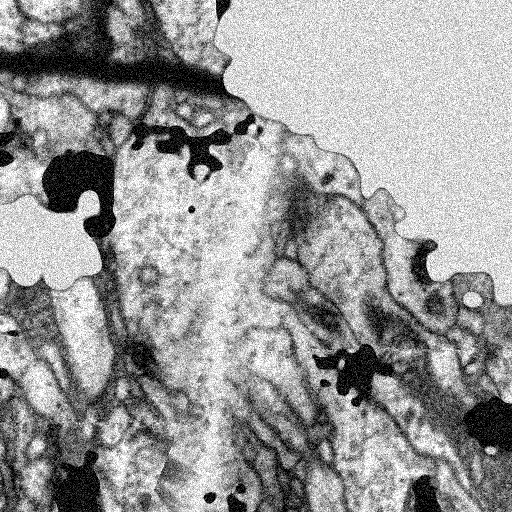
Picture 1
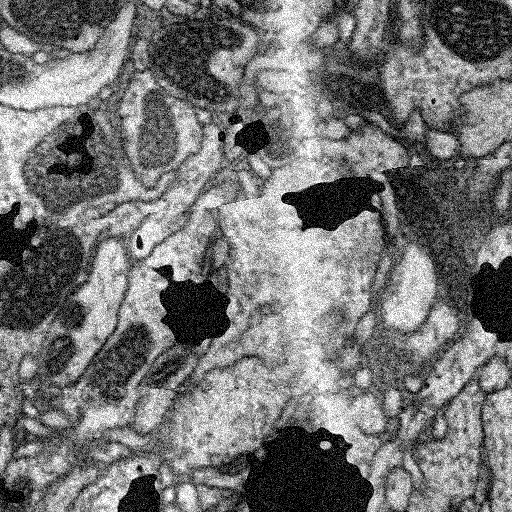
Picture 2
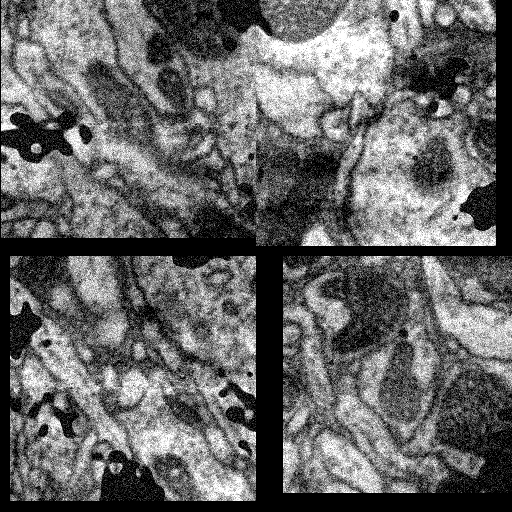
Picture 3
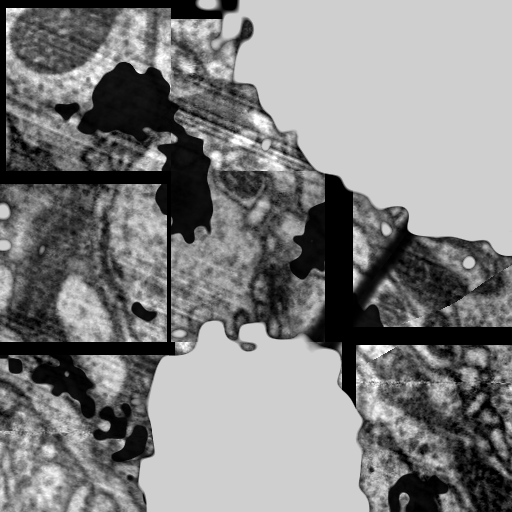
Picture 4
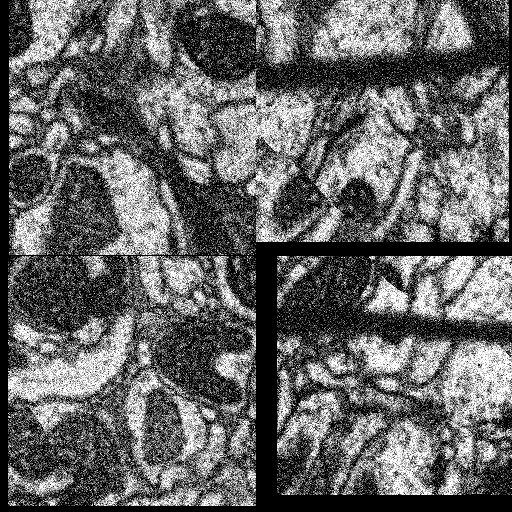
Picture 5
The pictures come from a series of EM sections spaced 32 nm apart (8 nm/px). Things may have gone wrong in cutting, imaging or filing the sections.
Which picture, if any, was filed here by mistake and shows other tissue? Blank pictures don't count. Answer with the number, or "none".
none

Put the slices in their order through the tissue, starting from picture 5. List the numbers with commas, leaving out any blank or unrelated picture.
5, 2, 3, 4, 1

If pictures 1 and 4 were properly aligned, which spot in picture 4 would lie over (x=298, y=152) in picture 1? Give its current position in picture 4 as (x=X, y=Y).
(x=279, y=234)

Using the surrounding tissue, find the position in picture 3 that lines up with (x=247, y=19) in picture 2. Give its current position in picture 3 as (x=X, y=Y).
(x=312, y=271)

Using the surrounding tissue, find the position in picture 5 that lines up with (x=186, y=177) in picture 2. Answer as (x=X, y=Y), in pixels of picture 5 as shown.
(x=191, y=472)

